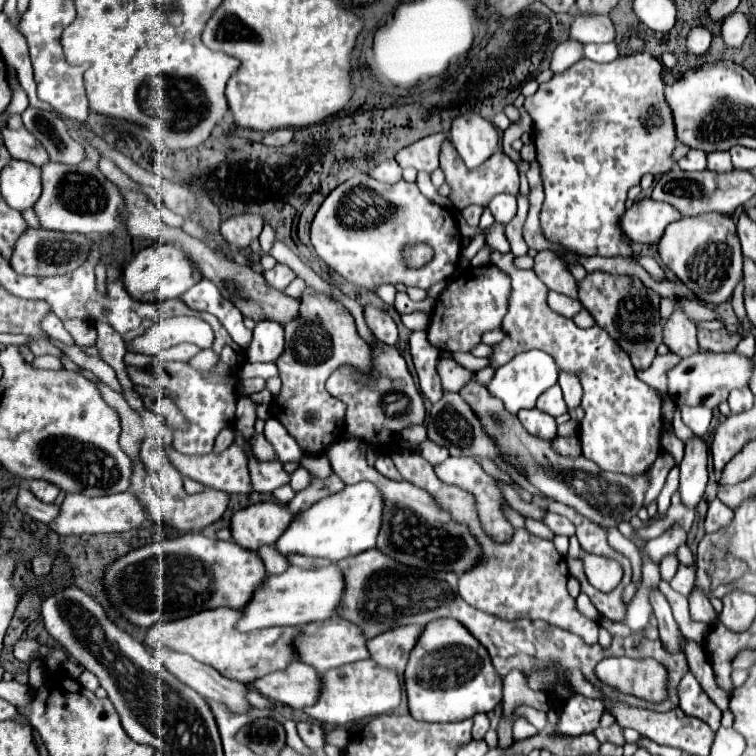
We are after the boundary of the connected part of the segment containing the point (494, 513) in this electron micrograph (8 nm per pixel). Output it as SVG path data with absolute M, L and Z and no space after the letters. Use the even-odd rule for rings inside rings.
M447 458L443 464L435 466L435 474L439 476L439 480L443 480L447 484L453 484L453 486L459 486L459 488L463 488L465 492L469 492L473 496L473 500L477 502L481 528L487 532L487 536L491 536L491 540L495 540L499 544L511 540L515 528L511 526L511 522L507 520L507 516L503 512L503 508L507 504L505 494L497 486L497 480L493 476L489 476L473 458Z

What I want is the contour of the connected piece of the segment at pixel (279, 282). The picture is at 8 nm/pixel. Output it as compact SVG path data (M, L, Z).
M277 262L275 268L263 272L263 276L265 276L265 280L267 280L269 286L273 286L277 290L285 290L289 286L289 282L295 278L295 272L289 266Z

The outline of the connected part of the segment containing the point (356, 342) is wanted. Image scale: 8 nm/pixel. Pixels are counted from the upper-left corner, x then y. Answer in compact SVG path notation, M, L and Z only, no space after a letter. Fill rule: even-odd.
M305 288L303 296L301 296L299 316L293 322L285 324L285 352L275 362L279 366L279 372L281 372L283 388L281 388L279 398L275 398L271 402L273 416L287 428L287 432L297 440L297 444L301 446L301 450L305 454L321 454L329 448L329 444L333 444L333 440L341 440L345 436L345 410L347 410L347 406L341 400L333 398L325 390L327 378L341 364L351 364L359 372L369 372L371 362L373 362L373 352L371 352L369 344L357 334L353 316L333 298L329 298L325 294L317 294L313 288Z

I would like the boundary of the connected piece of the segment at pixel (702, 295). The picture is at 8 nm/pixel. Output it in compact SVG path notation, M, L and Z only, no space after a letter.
M701 214L693 218L681 218L665 228L657 244L661 262L705 304L723 304L733 296L735 286L741 280L743 256L737 240L735 222L721 214Z

